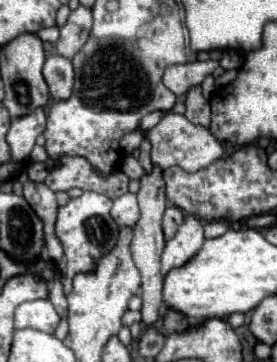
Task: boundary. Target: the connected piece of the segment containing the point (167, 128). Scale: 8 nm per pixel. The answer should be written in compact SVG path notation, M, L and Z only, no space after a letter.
M168 111L160 119L160 123L146 133L146 137L152 143L152 161L156 165L160 165L162 169L168 169L168 167L177 165L192 173L192 171L208 167L224 151L222 145L212 137L212 133L206 127L202 127L202 125L196 127L184 115L178 115L178 113L172 113L172 111Z

